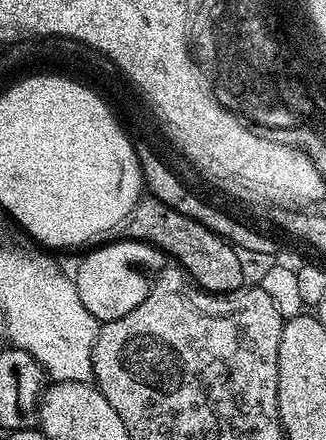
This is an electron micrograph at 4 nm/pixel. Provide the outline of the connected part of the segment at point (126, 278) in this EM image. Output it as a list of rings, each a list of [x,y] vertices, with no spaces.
[[[113,239],[110,245],[101,245],[98,249],[90,248],[81,266],[75,272],[79,299],[83,299],[83,307],[95,315],[98,323],[123,319],[127,311],[135,311],[143,299],[147,299],[149,286],[142,282],[137,273],[129,268],[129,262],[137,262],[147,253],[147,245],[141,241]]]

